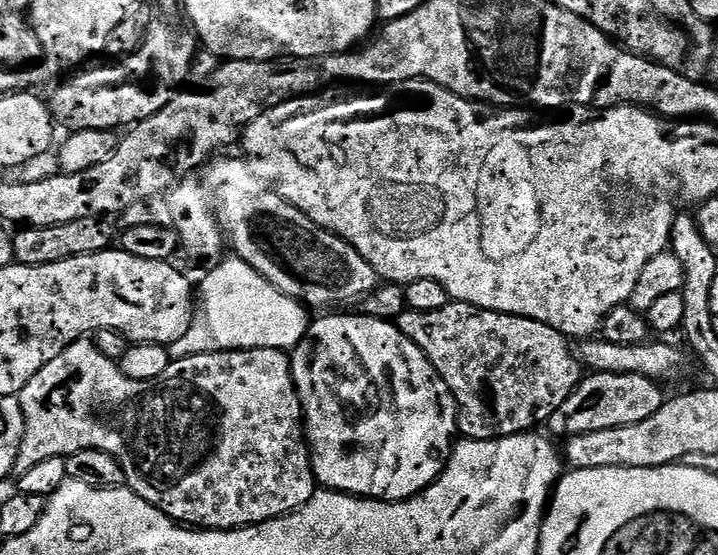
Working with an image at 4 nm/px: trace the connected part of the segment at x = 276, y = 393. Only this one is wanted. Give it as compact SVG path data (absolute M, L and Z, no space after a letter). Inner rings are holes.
M91 339L76 340L54 362L46 362L30 382L20 392L20 405L24 415L24 437L22 446L18 450L18 458L14 469L17 477L28 471L38 462L46 458L58 458L73 456L82 450L102 450L110 454L122 466L127 487L137 492L146 502L153 504L158 510L162 510L177 524L183 524L197 530L209 532L229 532L235 528L249 528L262 522L270 522L274 518L284 516L288 512L297 512L318 490L316 476L312 473L312 454L308 450L308 437L304 431L304 407L300 401L300 395L296 389L296 383L292 377L292 362L287 351L270 348L266 354L256 354L253 360L232 360L236 358L212 358L209 364L196 362L192 368L192 381L188 388L184 384L164 384L168 382L153 382L143 384L134 382L134 378L126 378L122 374L117 361L106 358L96 349Z

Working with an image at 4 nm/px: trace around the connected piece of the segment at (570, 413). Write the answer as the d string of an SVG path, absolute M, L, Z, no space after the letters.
M592 372L585 375L580 385L554 410L550 421L553 437L567 438L590 434L594 430L610 430L614 426L630 426L646 422L650 414L658 414L664 405L666 393L650 376L638 372Z

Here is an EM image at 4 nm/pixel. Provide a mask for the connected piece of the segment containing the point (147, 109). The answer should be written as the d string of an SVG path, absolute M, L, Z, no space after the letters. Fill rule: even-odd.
M153 19L146 38L133 54L109 61L110 64L92 64L88 66L90 68L73 73L73 77L49 98L49 111L57 123L68 124L68 130L72 132L133 127L173 100L181 83L191 75L197 51L198 42L193 33L179 32L174 25Z

